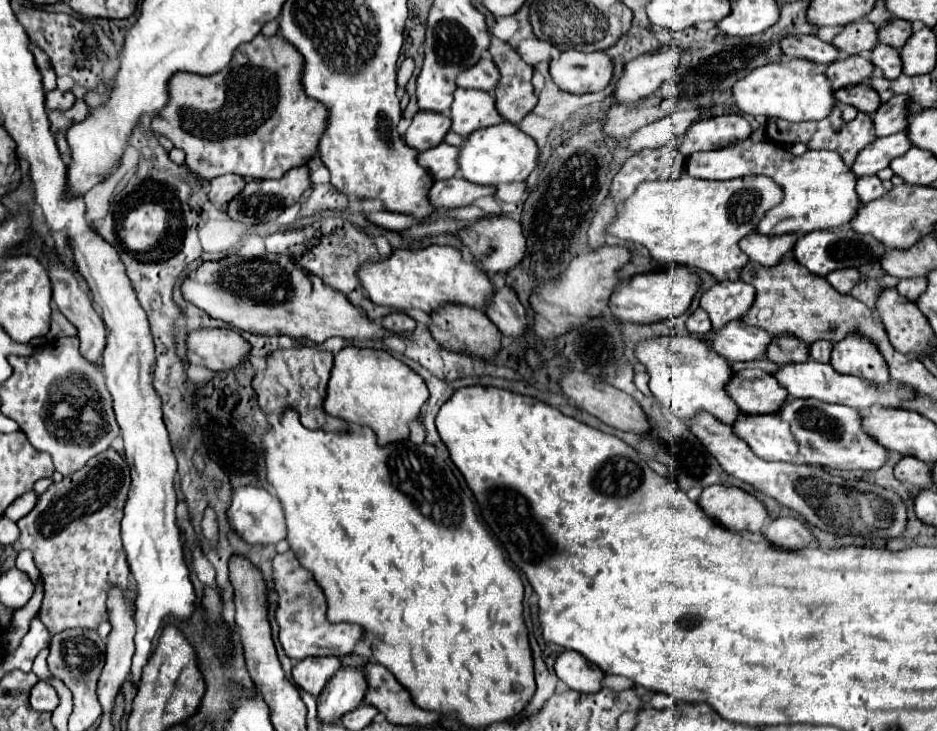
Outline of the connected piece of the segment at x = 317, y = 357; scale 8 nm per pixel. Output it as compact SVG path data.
M300 346L292 350L276 350L268 358L268 366L264 372L258 372L252 380L252 388L258 394L258 404L262 412L282 414L286 408L292 408L300 414L300 422L306 428L314 430L332 430L332 432L348 432L348 424L324 412L322 404L326 398L326 384L332 370L332 354L322 352L320 346Z

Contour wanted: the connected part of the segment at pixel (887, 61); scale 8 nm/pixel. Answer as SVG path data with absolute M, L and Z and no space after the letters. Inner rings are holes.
M878 44L876 50L872 50L870 60L874 62L874 66L878 66L886 78L894 80L902 74L902 58L900 58L900 50L888 46L888 44Z

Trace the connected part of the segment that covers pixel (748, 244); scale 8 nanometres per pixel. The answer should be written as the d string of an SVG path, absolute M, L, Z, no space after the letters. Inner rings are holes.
M752 232L740 242L740 248L750 256L752 262L758 262L762 266L776 266L784 258L784 254L788 254L794 248L796 240L798 240L796 234L768 238L760 232Z

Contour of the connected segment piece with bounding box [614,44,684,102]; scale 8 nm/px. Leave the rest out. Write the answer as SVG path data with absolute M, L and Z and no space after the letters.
M666 44L656 52L630 60L616 84L616 100L636 102L636 98L646 98L648 94L652 94L664 80L674 76L676 68L680 66L682 54L684 48L680 48L678 44Z

